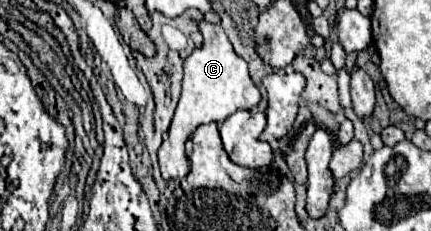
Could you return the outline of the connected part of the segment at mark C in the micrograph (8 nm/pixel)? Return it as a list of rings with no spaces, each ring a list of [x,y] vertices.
[[[203,21],[199,29],[203,33],[205,43],[201,49],[195,49],[183,63],[185,75],[183,75],[179,105],[175,109],[171,127],[167,131],[167,139],[159,149],[159,165],[161,165],[163,179],[183,179],[189,173],[185,143],[199,125],[223,123],[235,111],[253,109],[261,101],[261,93],[257,85],[251,81],[247,61],[233,51],[233,45],[227,39],[223,27]]]

